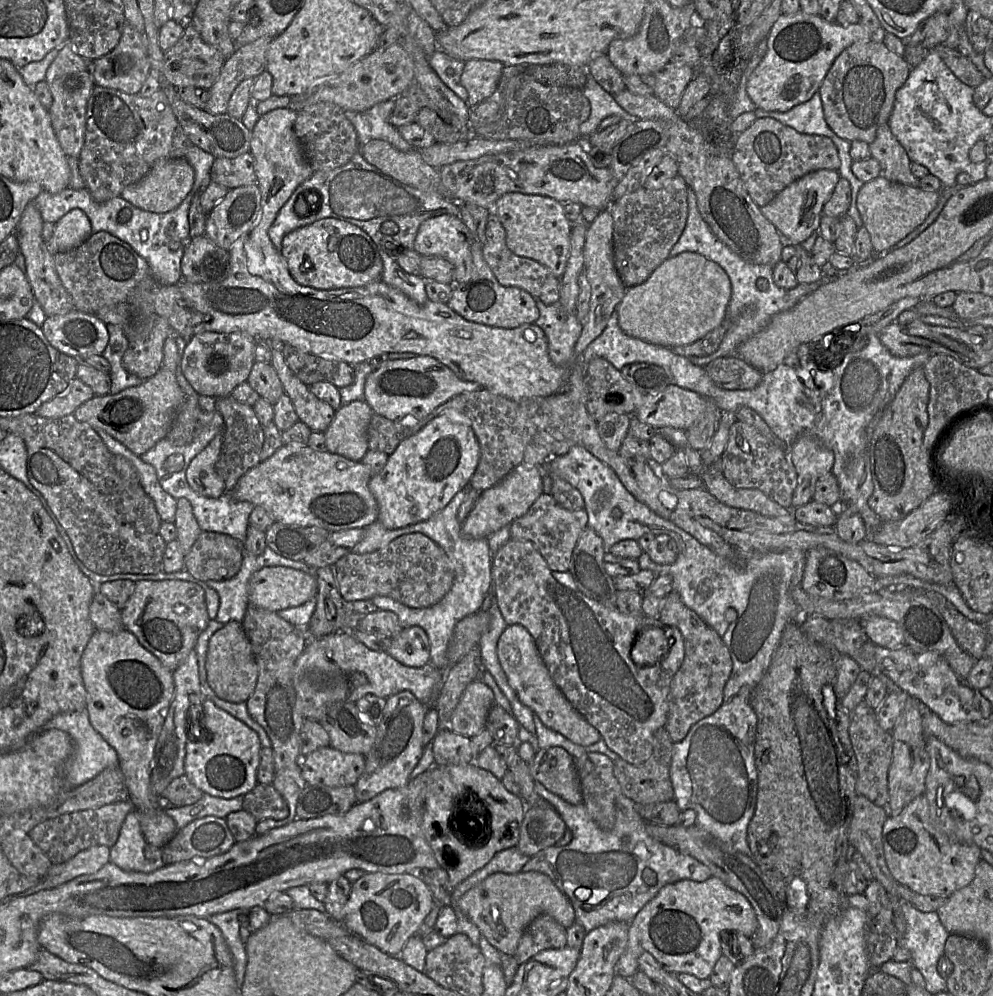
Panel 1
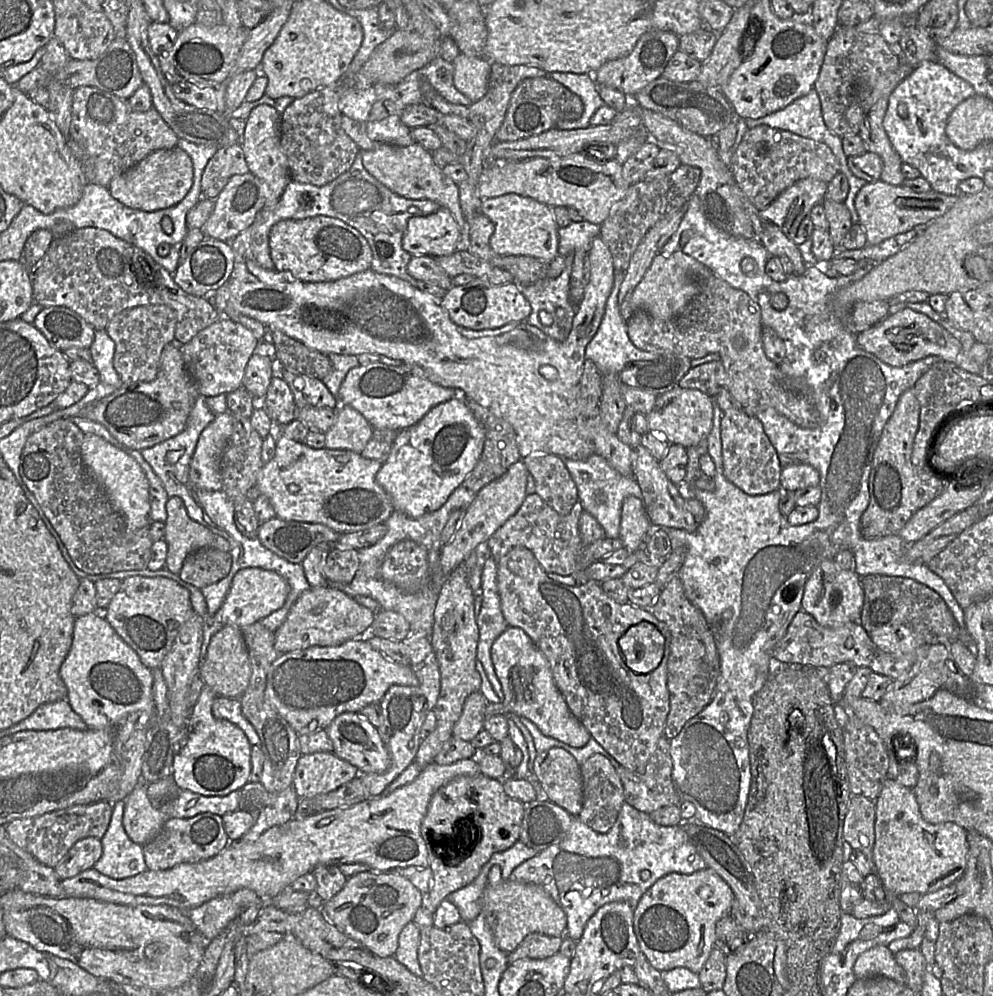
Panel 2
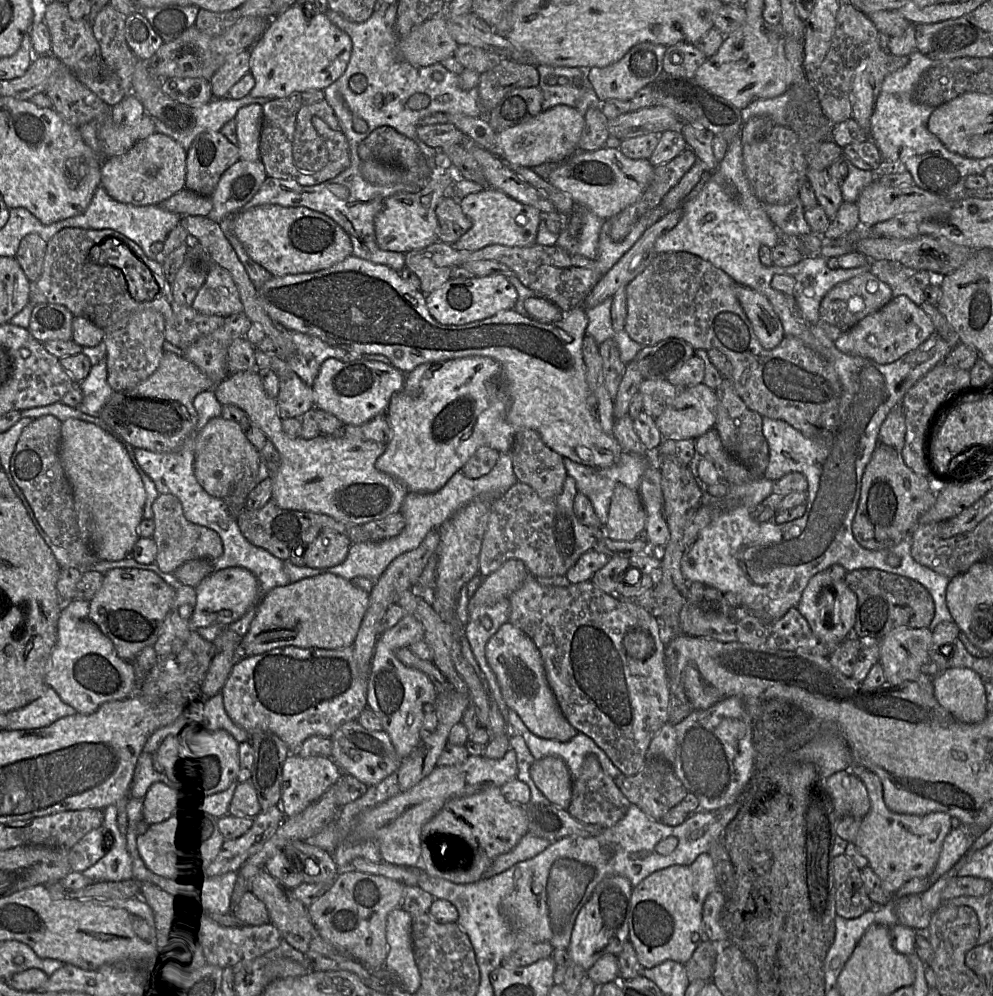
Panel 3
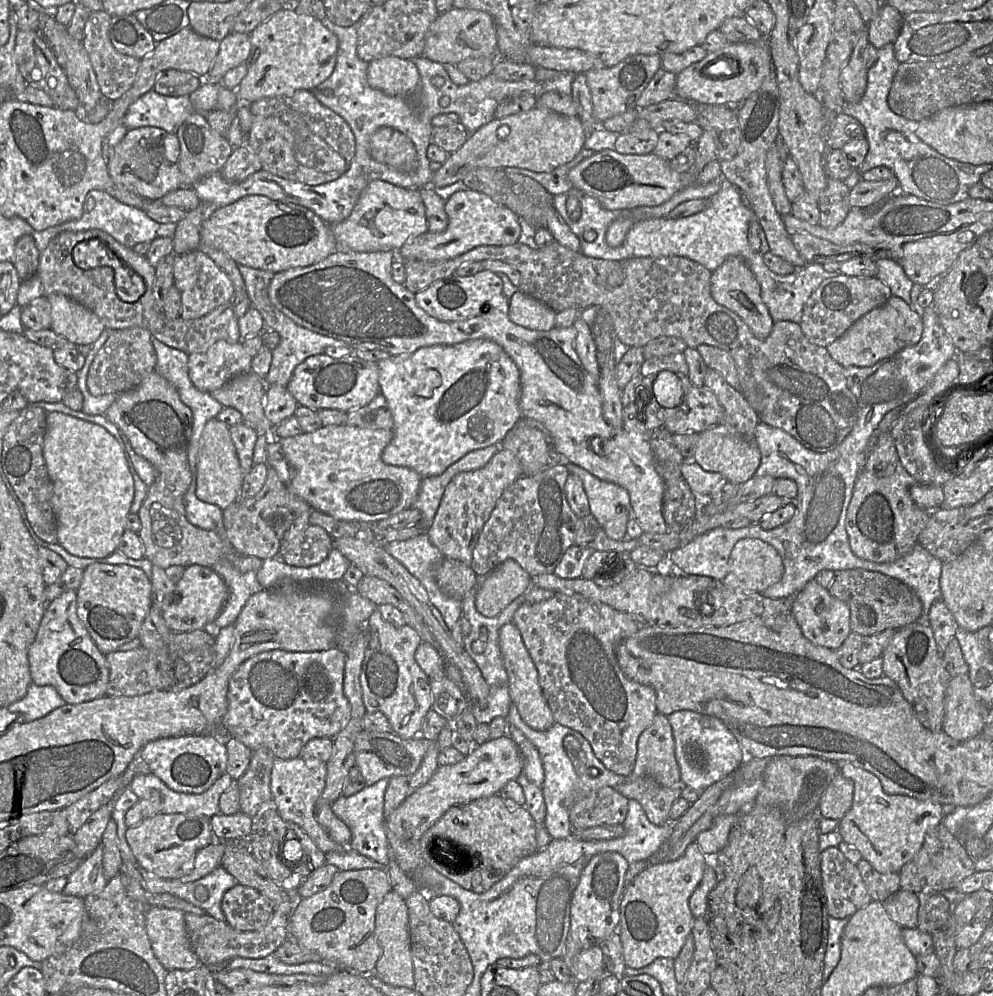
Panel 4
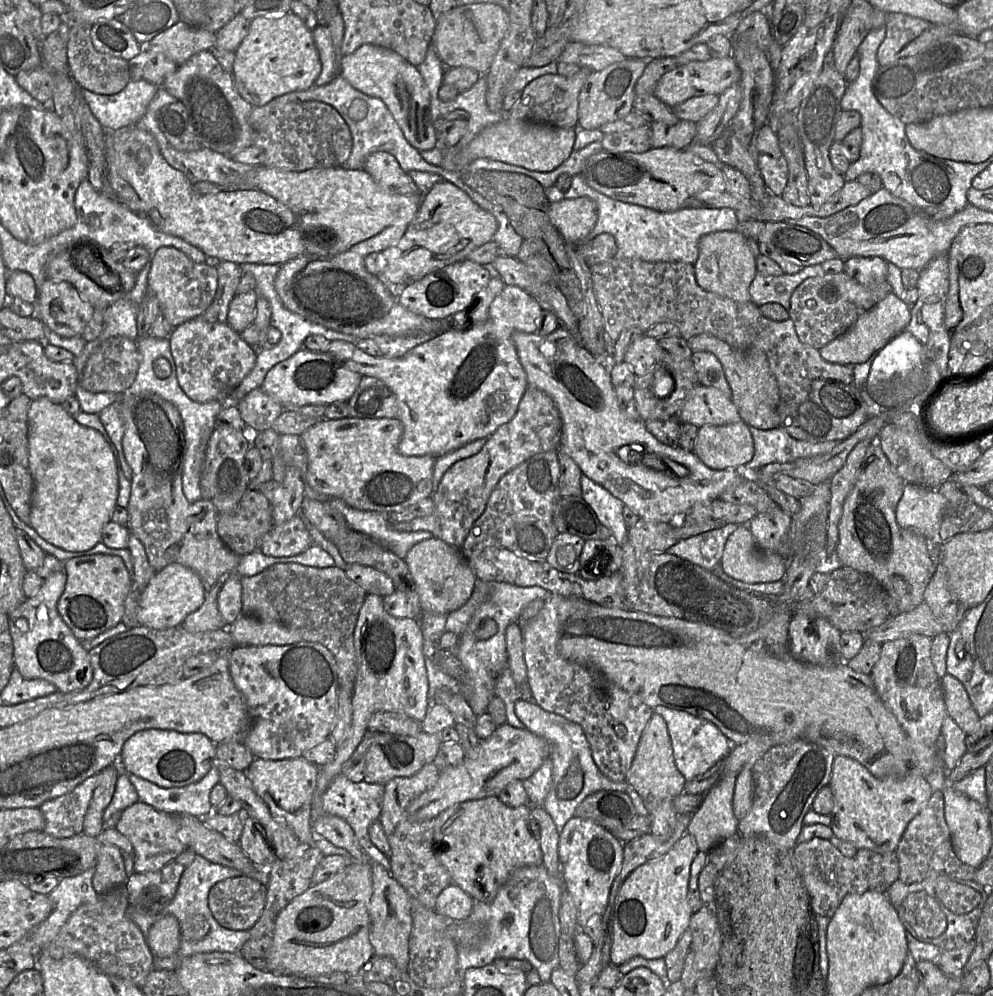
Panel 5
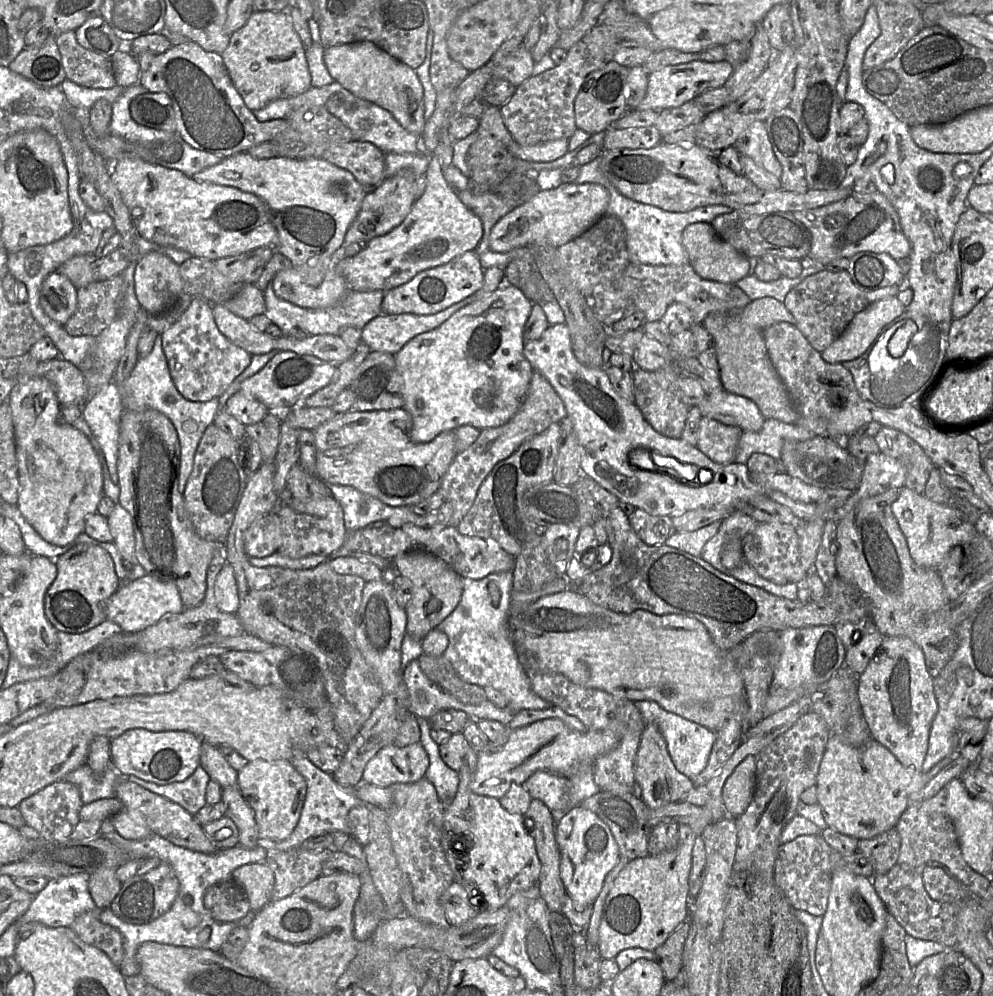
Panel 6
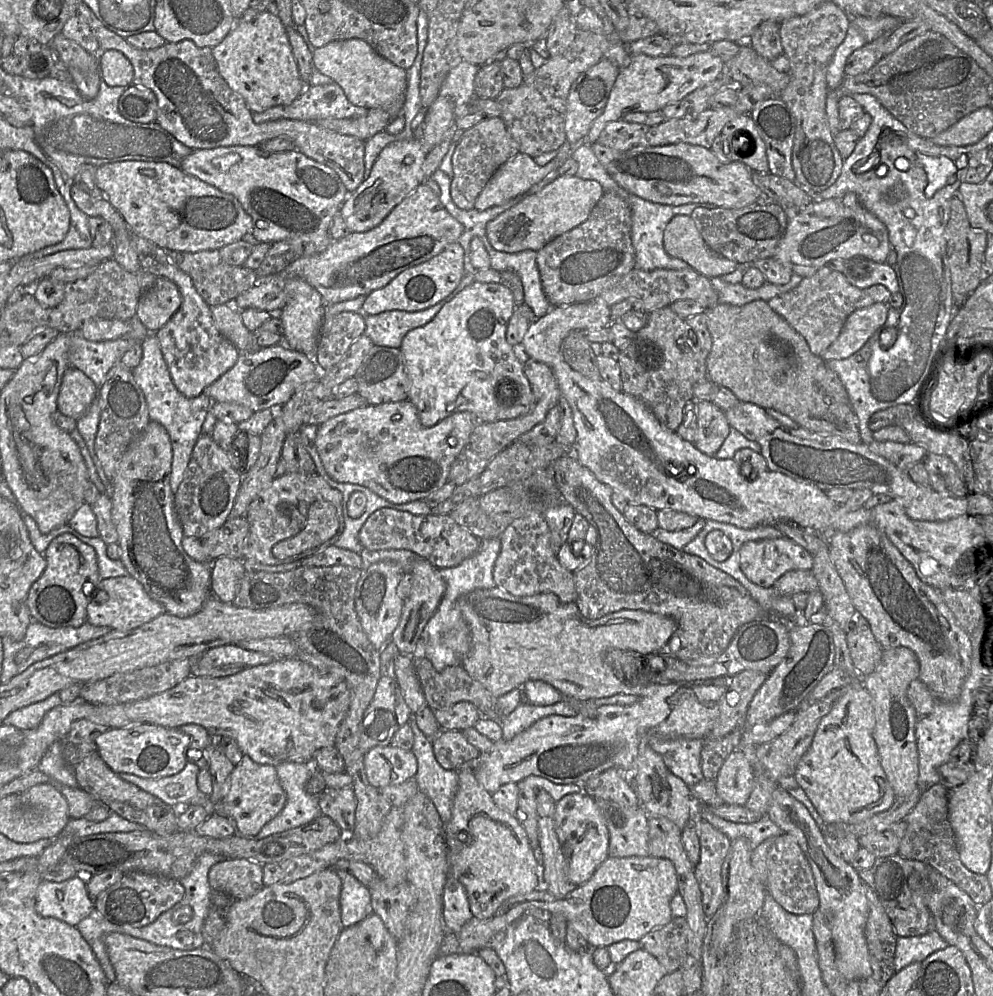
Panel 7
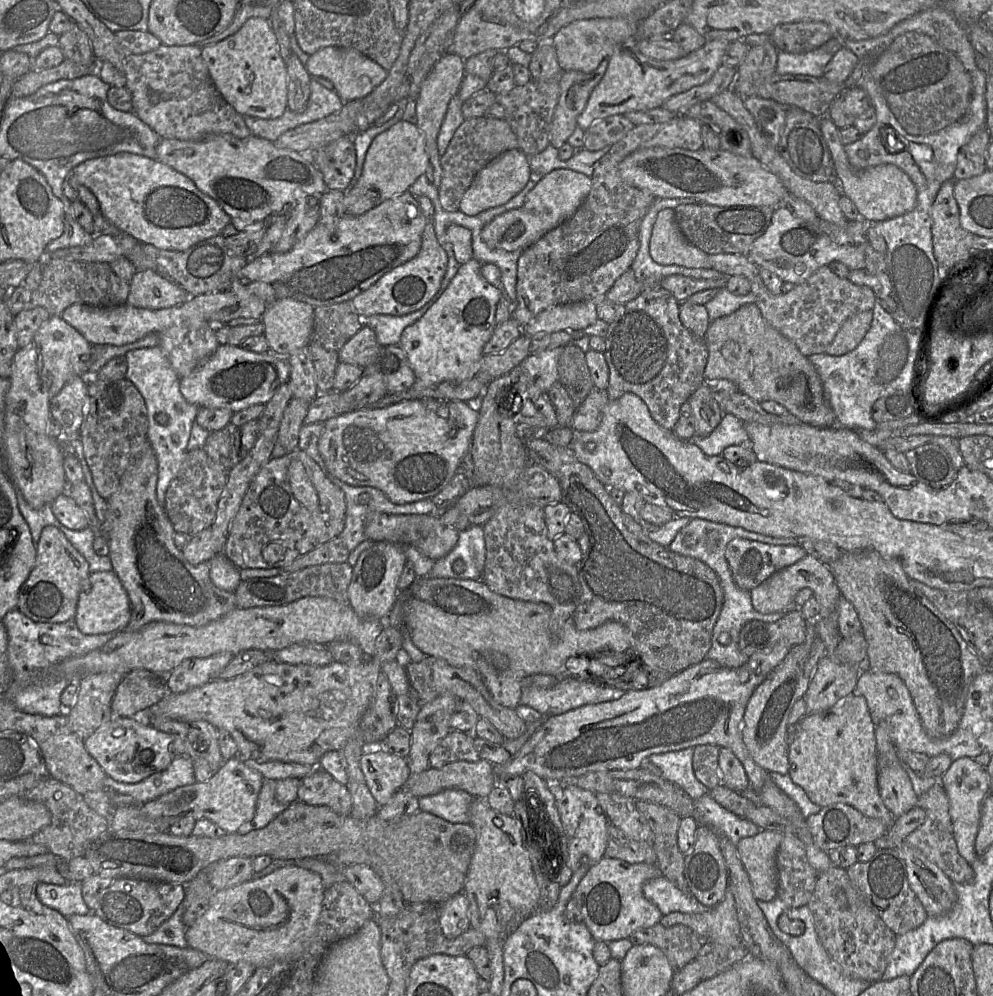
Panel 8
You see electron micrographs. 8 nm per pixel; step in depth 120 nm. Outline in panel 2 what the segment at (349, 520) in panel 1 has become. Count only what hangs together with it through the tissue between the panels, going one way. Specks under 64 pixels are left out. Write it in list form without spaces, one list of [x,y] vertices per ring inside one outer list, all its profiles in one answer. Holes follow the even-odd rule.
[[[274,424],[276,451],[271,461],[263,464],[256,486],[268,497],[277,517],[287,521],[304,521],[324,524],[339,533],[364,530],[384,523],[394,511],[391,497],[377,483],[375,476],[382,462],[367,459],[349,450],[315,449],[304,442],[297,442],[282,432],[283,427]]]

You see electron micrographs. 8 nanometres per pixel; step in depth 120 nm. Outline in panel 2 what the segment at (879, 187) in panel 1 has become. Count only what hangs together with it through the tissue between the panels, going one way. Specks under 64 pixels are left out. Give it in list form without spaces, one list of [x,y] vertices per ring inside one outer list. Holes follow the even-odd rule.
[[[882,180],[867,182],[857,193],[855,207],[859,223],[864,228],[867,243],[876,245],[897,234],[905,233],[918,225],[927,224],[943,215],[960,198],[960,193],[947,195],[933,190],[915,192],[903,185],[891,185]]]

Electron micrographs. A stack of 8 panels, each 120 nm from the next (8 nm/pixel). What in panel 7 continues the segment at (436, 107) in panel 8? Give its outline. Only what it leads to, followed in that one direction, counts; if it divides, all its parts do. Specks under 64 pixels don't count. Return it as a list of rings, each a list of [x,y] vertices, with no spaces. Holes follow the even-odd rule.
[[[463,60],[450,70],[438,97],[447,97],[455,106],[470,106],[475,96],[474,80],[479,66]]]

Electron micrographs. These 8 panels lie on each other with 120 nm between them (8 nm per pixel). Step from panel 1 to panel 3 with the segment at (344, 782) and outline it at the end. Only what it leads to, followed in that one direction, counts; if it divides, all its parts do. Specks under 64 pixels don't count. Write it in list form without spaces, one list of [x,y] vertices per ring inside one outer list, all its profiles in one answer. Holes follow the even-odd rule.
[[[290,754],[283,763],[280,786],[280,807],[286,818],[301,813],[334,785],[342,774],[343,772],[331,757],[303,758],[299,754]]]

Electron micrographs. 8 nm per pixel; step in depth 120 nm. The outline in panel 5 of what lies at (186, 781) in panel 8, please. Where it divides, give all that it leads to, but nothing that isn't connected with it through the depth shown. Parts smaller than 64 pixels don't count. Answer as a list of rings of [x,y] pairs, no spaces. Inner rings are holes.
[[[214,766],[200,781],[184,787],[163,788],[133,774],[128,774],[128,777],[139,800],[161,812],[187,813],[205,818],[214,811],[209,796],[220,780],[219,772]]]

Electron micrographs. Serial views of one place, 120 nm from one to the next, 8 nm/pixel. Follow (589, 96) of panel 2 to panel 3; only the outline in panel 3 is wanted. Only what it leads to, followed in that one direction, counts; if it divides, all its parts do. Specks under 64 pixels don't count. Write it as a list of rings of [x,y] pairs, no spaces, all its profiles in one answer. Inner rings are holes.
[[[535,65],[539,73],[538,87],[543,94],[542,110],[545,111],[557,105],[565,105],[572,108],[587,93],[593,90],[588,81],[588,72],[590,68],[581,67],[555,67],[546,65]],[[582,75],[582,86],[576,87],[571,84],[569,79],[575,79],[576,76]]]

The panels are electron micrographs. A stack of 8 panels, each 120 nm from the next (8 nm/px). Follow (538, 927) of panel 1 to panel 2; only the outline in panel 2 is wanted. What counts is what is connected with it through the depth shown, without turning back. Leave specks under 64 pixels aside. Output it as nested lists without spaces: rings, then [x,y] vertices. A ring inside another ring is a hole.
[[[531,933],[508,954],[508,964],[511,965],[521,959],[545,959],[553,956],[559,952],[563,938]]]

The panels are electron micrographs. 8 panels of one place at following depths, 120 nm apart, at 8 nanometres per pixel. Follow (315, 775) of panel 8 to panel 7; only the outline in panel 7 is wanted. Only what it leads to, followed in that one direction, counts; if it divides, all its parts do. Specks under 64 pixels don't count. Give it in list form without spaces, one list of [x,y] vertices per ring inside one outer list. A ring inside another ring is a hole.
[[[352,787],[327,788],[318,795],[318,800],[322,814],[330,817],[345,836],[350,836],[354,831],[357,808]]]

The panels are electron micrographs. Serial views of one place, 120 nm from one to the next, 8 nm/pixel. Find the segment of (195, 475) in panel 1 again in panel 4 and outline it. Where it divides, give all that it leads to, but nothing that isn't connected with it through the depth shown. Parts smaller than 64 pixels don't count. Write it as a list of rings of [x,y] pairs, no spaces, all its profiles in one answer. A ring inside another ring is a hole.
[[[217,417],[208,420],[203,428],[197,461],[196,495],[200,500],[215,504],[223,510],[236,502],[241,493],[242,473],[229,426]]]

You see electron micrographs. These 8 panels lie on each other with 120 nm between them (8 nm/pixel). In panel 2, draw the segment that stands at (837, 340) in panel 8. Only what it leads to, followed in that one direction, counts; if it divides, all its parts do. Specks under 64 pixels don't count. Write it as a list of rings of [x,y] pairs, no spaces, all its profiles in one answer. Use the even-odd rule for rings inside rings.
[[[902,308],[897,312],[889,313],[881,322],[856,335],[857,344],[865,351],[875,355],[890,366],[904,366],[912,361],[925,358],[929,355],[939,356],[941,359],[955,364],[957,356],[963,351],[961,342],[952,336],[944,327],[927,315],[910,308]]]

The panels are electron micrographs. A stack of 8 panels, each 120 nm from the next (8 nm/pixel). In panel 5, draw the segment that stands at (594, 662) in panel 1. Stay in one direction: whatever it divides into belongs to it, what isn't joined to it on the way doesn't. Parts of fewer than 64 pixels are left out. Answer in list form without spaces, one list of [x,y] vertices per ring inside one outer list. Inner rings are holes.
[[[551,594],[545,599],[544,606],[537,615],[521,629],[527,667],[527,686],[530,689],[532,701],[539,707],[563,716],[582,727],[599,770],[610,780],[622,782],[626,781],[626,774],[632,765],[641,735],[652,717],[653,709],[637,695],[614,684],[600,671],[566,660],[558,653],[557,644],[566,621],[586,603],[589,601]]]

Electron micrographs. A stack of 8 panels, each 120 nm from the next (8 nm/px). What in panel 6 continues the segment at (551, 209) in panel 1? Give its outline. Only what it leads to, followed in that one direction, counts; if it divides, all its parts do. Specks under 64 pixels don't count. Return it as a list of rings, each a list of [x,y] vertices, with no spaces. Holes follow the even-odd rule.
[[[428,155],[424,192],[413,203],[403,222],[389,233],[377,236],[354,256],[338,263],[338,272],[346,279],[350,291],[388,291],[406,283],[417,273],[448,263],[459,254],[474,250],[483,235],[483,225],[461,201],[443,176],[436,156]]]

